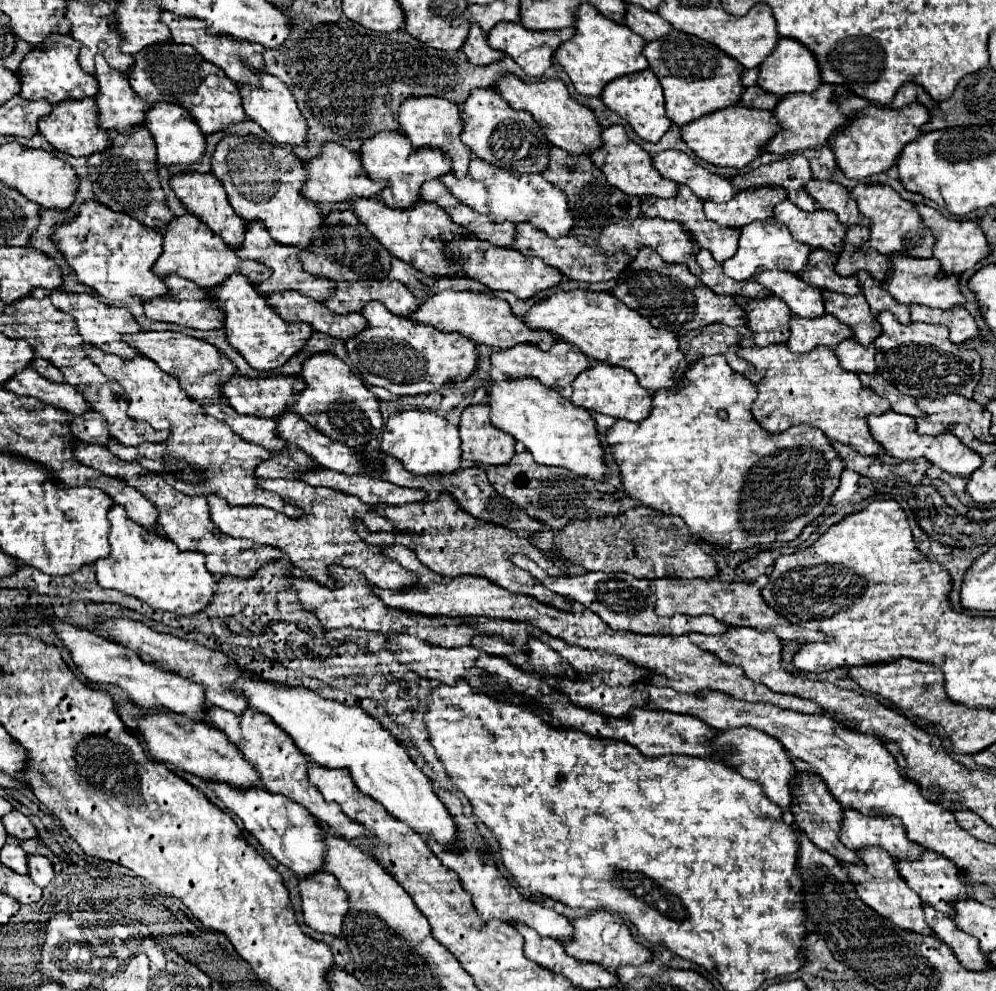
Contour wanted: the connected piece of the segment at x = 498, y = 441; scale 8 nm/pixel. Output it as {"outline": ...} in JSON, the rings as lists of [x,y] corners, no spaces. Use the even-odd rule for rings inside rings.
{"outline":[[[470,405],[460,417],[460,439],[462,439],[462,459],[470,463],[502,465],[514,455],[512,435],[492,427],[488,417],[488,407]]]}

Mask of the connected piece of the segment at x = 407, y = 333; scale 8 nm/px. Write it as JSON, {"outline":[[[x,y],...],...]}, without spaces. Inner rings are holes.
{"outline":[[[368,303],[368,307],[364,307],[362,315],[368,321],[366,327],[356,337],[346,339],[344,345],[348,349],[352,371],[358,373],[368,385],[384,387],[392,395],[398,395],[398,397],[400,395],[420,395],[420,393],[430,393],[430,391],[440,389],[450,379],[462,381],[476,369],[476,359],[478,359],[476,345],[474,345],[474,341],[466,339],[460,333],[442,333],[442,331],[436,331],[434,327],[414,323],[408,317],[396,317],[382,303]]]}

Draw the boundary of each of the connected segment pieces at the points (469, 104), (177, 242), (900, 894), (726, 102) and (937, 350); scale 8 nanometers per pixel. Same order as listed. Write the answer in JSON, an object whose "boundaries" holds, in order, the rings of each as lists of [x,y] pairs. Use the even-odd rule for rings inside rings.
{"boundaries":[[[[488,87],[488,89],[472,89],[468,99],[462,103],[462,133],[460,139],[466,147],[470,147],[470,151],[488,161],[490,165],[502,167],[502,169],[510,169],[516,173],[542,173],[548,167],[548,141],[544,137],[544,133],[538,129],[538,123],[532,119],[532,115],[528,111],[516,111],[512,109],[496,89]]],[[[186,211],[180,217],[174,217],[166,229],[164,229],[164,253],[162,259],[166,265],[166,271],[154,271],[156,275],[168,275],[168,273],[176,273],[184,279],[194,281],[196,285],[204,287],[204,289],[212,289],[216,285],[220,285],[228,275],[232,273],[242,273],[246,275],[252,283],[264,281],[270,277],[270,269],[256,263],[256,261],[244,261],[240,259],[230,247],[226,247],[226,243],[212,233],[204,223],[200,223],[200,219],[196,219],[196,215],[192,215],[190,211]]],[[[866,847],[866,849],[858,851],[858,855],[864,863],[862,867],[858,867],[858,865],[844,865],[844,867],[848,871],[848,877],[856,883],[856,891],[858,891],[860,899],[868,907],[872,907],[876,913],[880,913],[882,917],[896,923],[898,927],[920,933],[920,935],[932,935],[932,929],[926,925],[926,919],[924,919],[924,903],[908,887],[908,883],[904,883],[904,877],[900,875],[900,871],[896,867],[896,859],[892,859],[886,851],[880,851],[880,847]]],[[[672,29],[668,35],[664,35],[664,39],[646,43],[644,57],[664,87],[666,115],[678,127],[684,127],[708,113],[736,105],[744,91],[744,67],[716,45],[688,33]]],[[[888,311],[878,315],[878,323],[882,329],[874,341],[876,353],[882,353],[878,373],[894,387],[898,387],[900,393],[912,397],[932,397],[940,393],[958,393],[968,399],[972,397],[980,377],[980,355],[972,349],[950,343],[948,327],[926,323],[900,325]]]]}

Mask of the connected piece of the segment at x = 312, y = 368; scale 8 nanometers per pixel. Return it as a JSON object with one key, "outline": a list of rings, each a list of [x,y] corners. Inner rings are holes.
{"outline":[[[314,353],[302,361],[300,377],[306,383],[306,389],[296,395],[296,401],[290,403],[288,409],[300,413],[300,417],[308,419],[308,423],[312,423],[312,427],[320,433],[356,449],[380,435],[382,415],[378,409],[378,399],[342,359],[332,353]]]}

